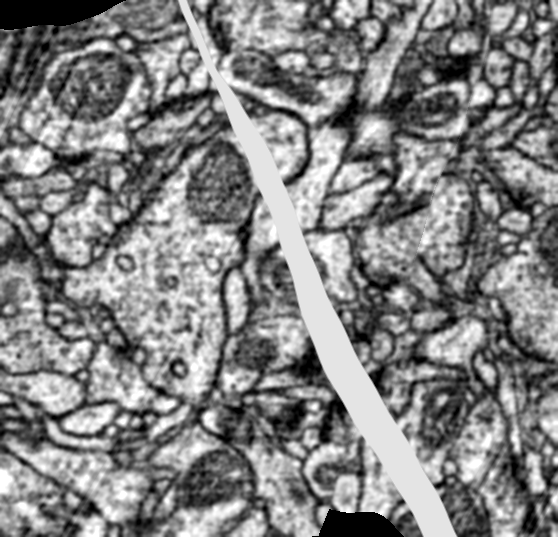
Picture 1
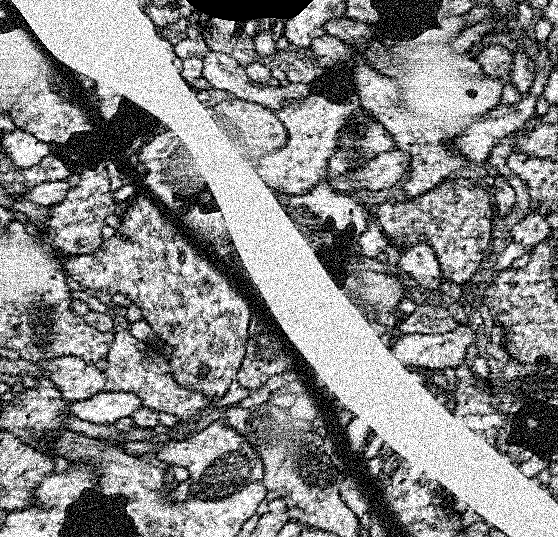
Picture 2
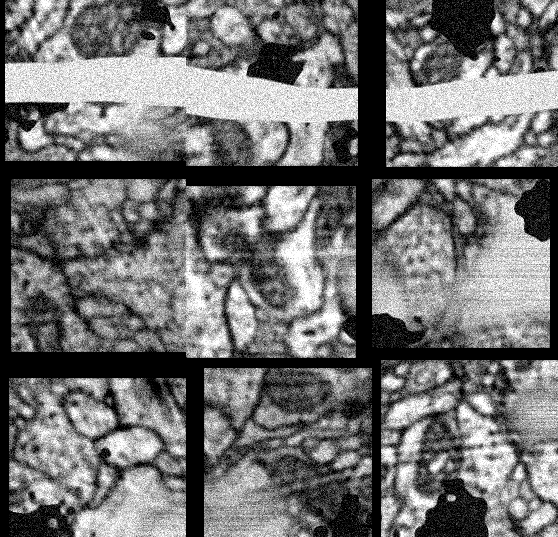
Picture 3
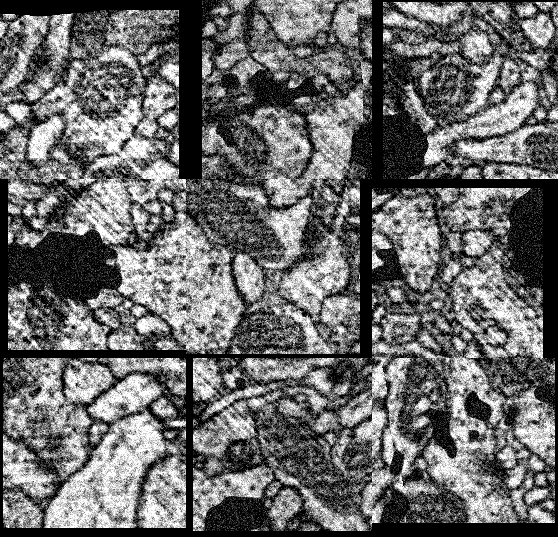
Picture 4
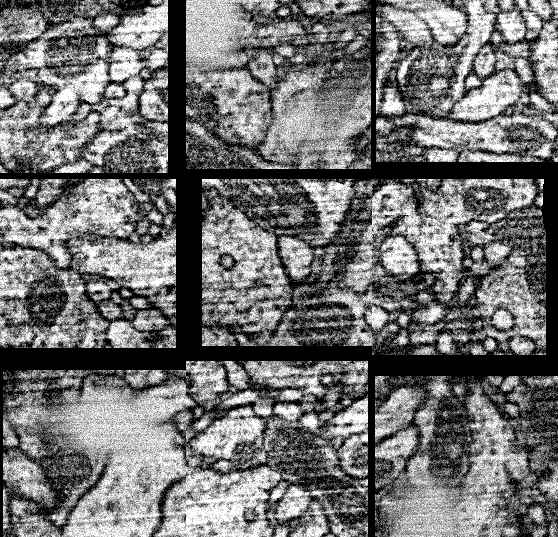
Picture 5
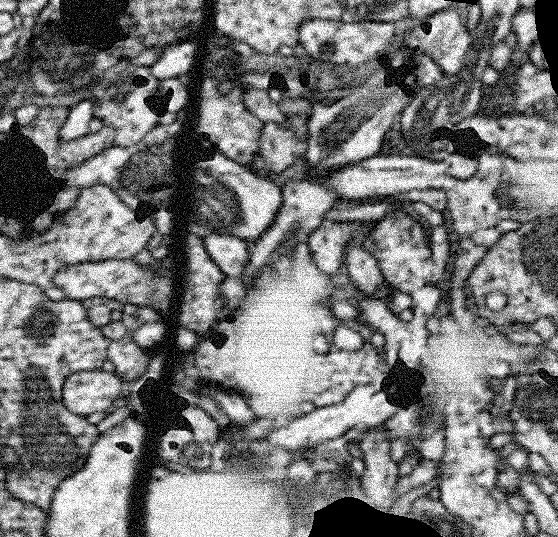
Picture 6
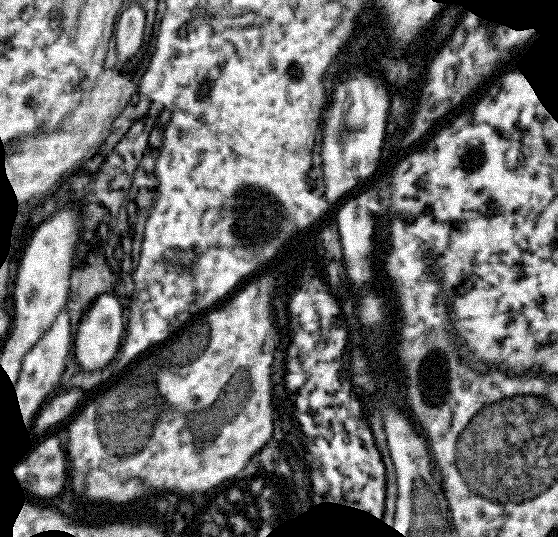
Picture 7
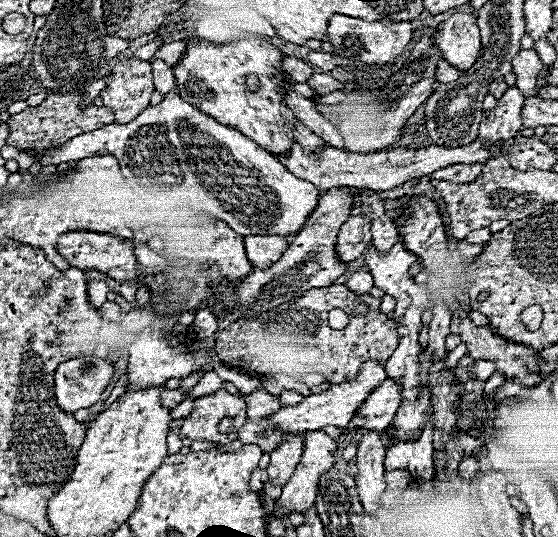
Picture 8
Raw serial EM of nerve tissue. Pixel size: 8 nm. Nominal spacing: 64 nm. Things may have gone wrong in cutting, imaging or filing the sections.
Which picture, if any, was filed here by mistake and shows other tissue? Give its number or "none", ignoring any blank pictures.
7

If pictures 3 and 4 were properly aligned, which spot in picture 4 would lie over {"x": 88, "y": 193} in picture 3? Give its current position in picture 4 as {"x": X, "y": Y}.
{"x": 99, "y": 189}

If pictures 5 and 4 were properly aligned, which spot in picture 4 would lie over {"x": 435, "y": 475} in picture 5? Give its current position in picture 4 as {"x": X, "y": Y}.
{"x": 408, "y": 421}

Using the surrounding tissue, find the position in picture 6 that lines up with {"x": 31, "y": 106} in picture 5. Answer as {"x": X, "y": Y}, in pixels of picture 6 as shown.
{"x": 37, "y": 131}

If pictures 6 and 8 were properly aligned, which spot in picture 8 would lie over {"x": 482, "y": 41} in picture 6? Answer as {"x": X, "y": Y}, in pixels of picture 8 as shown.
{"x": 482, "y": 75}

